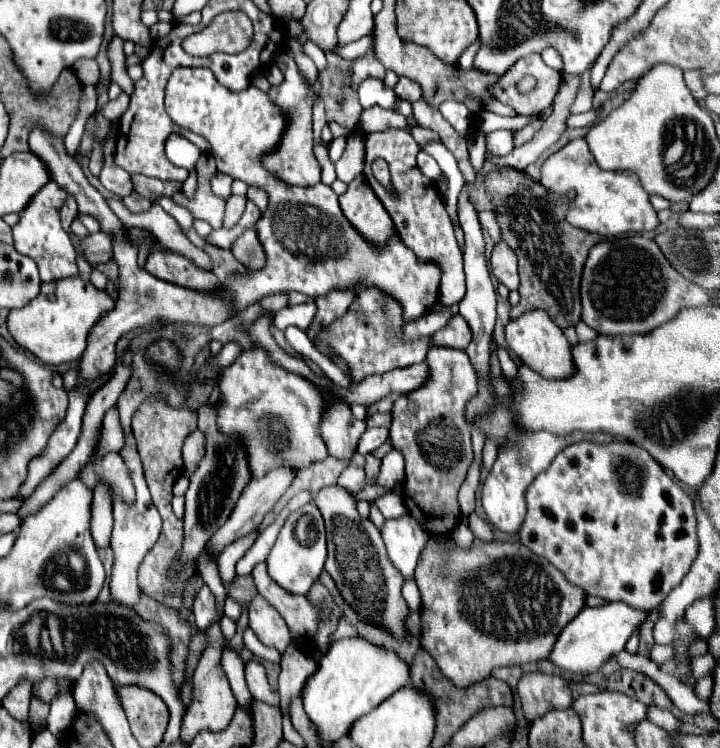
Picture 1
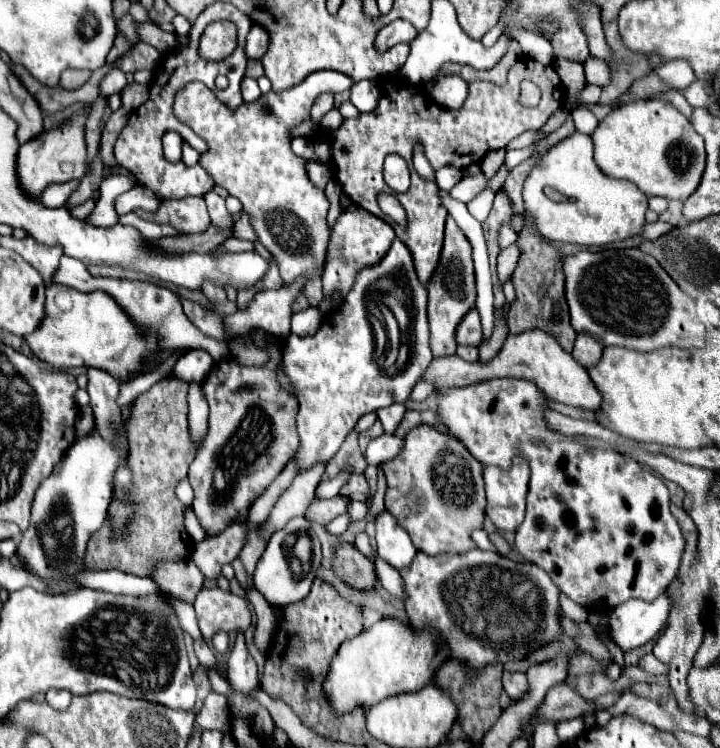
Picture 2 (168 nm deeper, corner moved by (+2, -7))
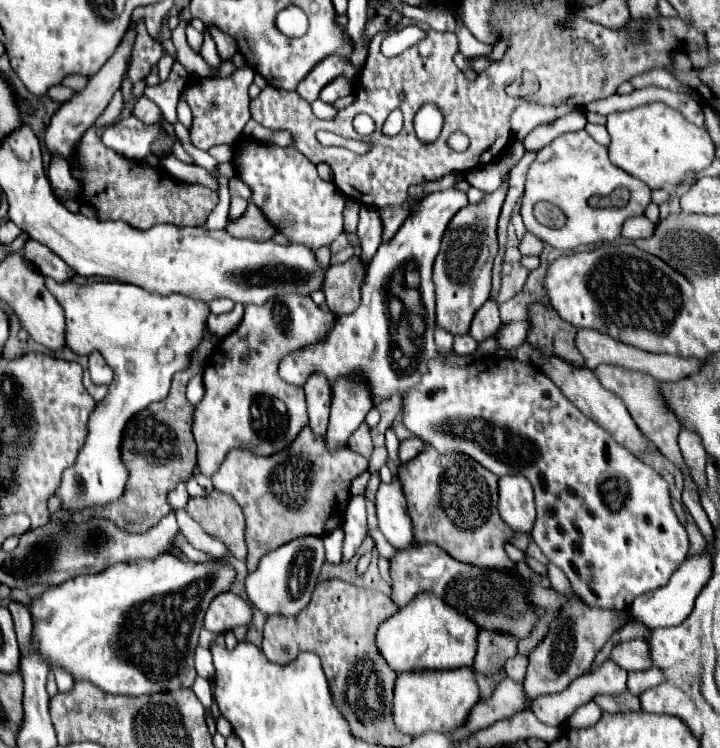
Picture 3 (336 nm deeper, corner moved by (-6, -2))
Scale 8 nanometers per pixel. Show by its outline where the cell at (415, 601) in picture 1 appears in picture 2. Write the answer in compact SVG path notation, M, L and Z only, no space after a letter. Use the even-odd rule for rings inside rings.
M375 557L375 573L377 581L393 595L403 599L403 581L399 577L399 571L395 571L387 561L381 561L381 557Z

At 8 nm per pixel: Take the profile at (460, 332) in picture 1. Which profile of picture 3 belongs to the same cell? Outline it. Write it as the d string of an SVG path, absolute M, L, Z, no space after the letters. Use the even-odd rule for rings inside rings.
M487 300L475 314L473 322L471 322L471 336L477 340L477 342L483 342L487 338L491 338L497 328L501 324L501 318L499 318L499 310L497 310L497 304L493 300Z

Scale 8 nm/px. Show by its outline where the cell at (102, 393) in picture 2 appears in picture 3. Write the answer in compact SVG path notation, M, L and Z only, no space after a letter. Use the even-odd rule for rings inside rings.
M93 352L93 356L89 356L89 372L91 372L93 384L109 386L113 380L113 370L105 364L105 360L99 352Z

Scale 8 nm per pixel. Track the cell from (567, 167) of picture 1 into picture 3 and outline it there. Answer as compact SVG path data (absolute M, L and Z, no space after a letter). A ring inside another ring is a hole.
M585 130L579 132L567 132L559 138L555 138L551 144L541 148L537 152L535 162L531 164L527 172L527 182L525 182L525 196L521 202L521 218L525 222L525 228L535 234L537 238L545 240L549 246L559 248L559 250L571 250L575 246L580 246L579 251L570 252L569 254L579 254L579 252L589 252L595 250L603 244L611 244L615 238L621 236L621 226L627 218L631 216L641 216L645 214L647 204L651 202L651 188L637 180L635 176L629 176L621 168L609 162L607 148L597 144ZM627 186L631 190L631 198L627 206L623 208L591 208L587 200L591 196L607 196L615 188ZM539 202L551 202L563 210L567 216L567 222L563 228L547 228L541 226L535 216L533 216L533 206ZM603 242L603 243L601 243ZM581 244L595 244L581 247ZM597 244L597 245L596 245Z

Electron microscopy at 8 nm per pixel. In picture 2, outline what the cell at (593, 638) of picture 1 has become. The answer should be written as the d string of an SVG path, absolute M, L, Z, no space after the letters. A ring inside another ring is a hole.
M667 591L651 603L641 599L621 603L609 613L609 637L623 651L641 647L665 627L671 607L673 599Z

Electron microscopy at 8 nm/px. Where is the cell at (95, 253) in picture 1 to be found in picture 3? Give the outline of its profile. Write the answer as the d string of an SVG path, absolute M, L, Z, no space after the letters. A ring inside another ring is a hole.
M249 202L243 216L229 220L225 230L235 238L251 238L251 240L269 240L277 232L253 202Z

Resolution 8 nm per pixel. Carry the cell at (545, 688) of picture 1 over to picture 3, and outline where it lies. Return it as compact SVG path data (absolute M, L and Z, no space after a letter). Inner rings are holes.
M517 654L515 658L511 658L511 660L507 660L507 664L505 664L505 672L507 672L507 676L511 676L511 680L515 680L515 682L523 682L523 678L525 678L525 670L527 670L527 658L525 656L521 656L521 654Z

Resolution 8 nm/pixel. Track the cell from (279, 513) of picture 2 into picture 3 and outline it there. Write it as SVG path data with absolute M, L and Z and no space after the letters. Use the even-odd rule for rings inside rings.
M337 380L333 386L329 430L325 436L327 450L335 452L345 446L371 408L373 402L369 400L369 390L361 384L361 380Z

